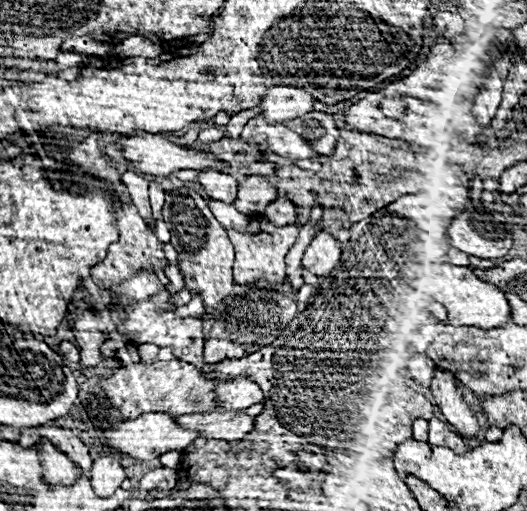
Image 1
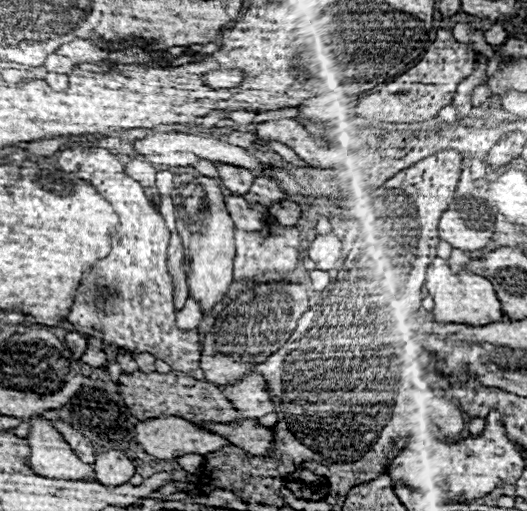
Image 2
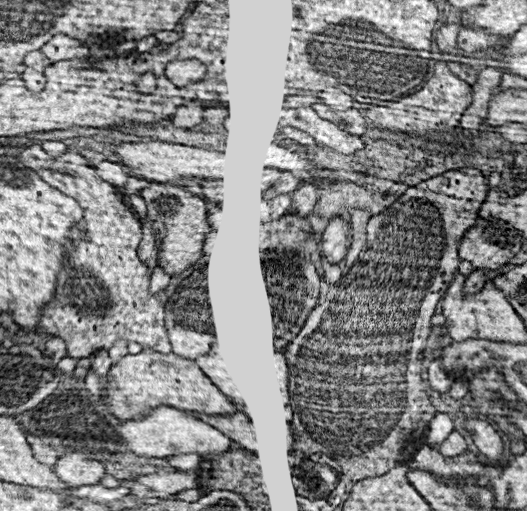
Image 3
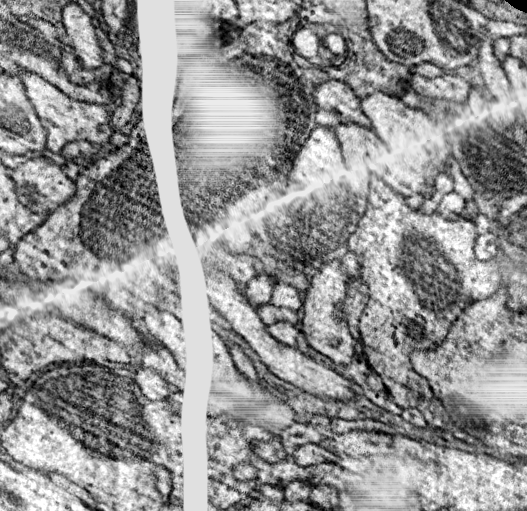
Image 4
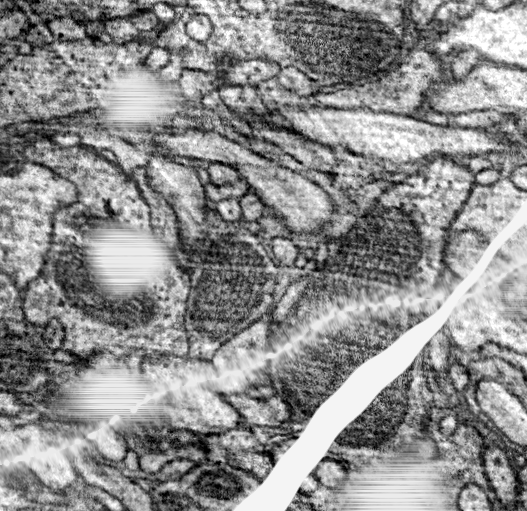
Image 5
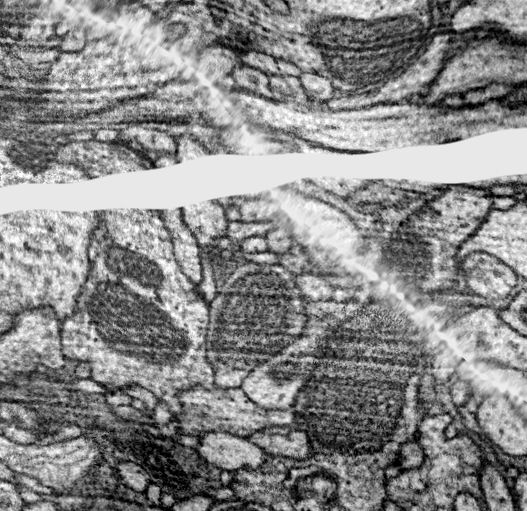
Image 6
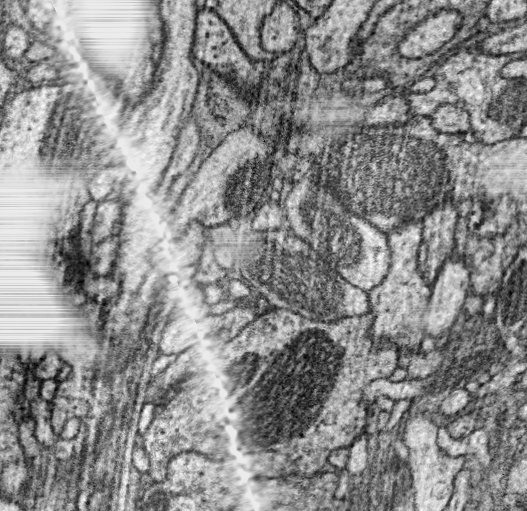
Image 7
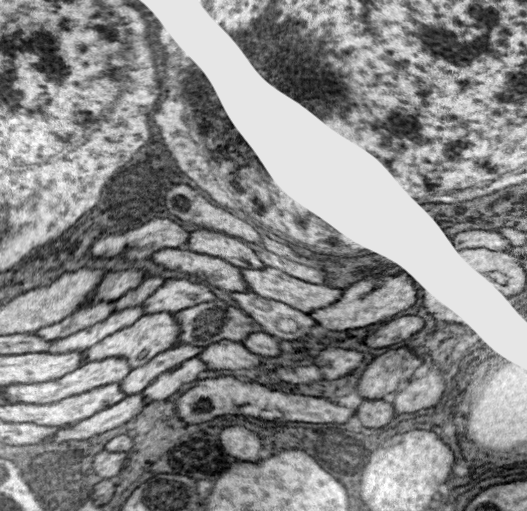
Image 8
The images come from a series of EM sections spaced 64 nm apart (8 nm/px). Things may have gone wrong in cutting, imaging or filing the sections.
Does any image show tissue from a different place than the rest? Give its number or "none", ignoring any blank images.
8

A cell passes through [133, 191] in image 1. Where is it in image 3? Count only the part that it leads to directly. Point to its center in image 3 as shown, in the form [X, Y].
[113, 173]

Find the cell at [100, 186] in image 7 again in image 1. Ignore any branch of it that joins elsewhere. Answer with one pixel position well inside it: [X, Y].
[280, 104]

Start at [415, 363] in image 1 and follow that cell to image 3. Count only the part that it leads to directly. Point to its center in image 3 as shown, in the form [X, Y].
[439, 380]

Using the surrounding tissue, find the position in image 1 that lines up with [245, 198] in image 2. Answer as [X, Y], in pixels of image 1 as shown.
[233, 208]

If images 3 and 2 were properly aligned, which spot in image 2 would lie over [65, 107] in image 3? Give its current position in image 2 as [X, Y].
[93, 110]

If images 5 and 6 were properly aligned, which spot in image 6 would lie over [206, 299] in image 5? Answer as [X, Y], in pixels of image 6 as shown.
[227, 331]

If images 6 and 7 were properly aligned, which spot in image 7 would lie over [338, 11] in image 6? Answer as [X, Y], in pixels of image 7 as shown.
[27, 162]

